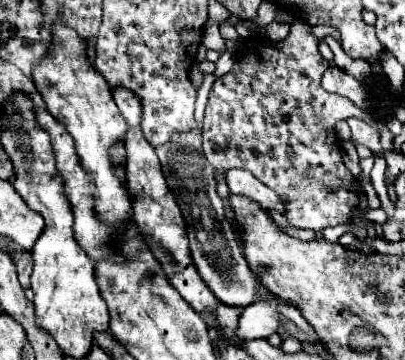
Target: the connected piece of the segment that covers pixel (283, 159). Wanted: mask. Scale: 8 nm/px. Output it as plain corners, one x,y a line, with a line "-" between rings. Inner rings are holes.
295,22
287,38
283,38
283,48
271,54
257,54
241,60
241,66
233,66
227,76
221,76
213,82
209,102
205,108
203,120
203,154
219,172
229,168
241,168
251,172
265,186
273,188
281,202
285,204
283,216
289,226
309,228
313,232
323,232
327,226
337,226
349,222
353,208
357,208
357,194
353,188
347,188
349,182
357,184
357,190
363,192
359,180
347,170
341,158
339,140
335,134
335,124
339,120
357,116
369,120
371,116
361,112
353,102
343,96
329,94
321,88
321,76
327,70
329,62
319,52
319,40
309,32
309,26
-
341,190
341,198
333,198

